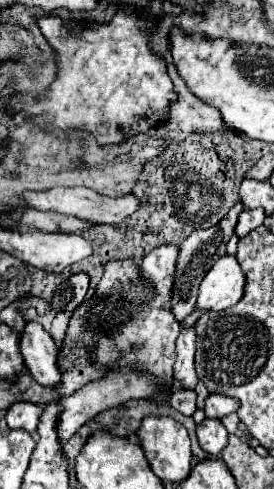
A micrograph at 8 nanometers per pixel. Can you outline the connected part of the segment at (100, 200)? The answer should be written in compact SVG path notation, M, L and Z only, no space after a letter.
M79 186L79 188L53 188L47 192L25 192L23 196L29 202L29 206L33 206L37 210L55 210L55 212L71 214L71 216L77 216L81 220L89 220L95 224L121 224L133 212L137 212L141 206L139 198L135 198L133 194L123 196L123 198L109 198L109 196L103 196L91 188L87 190L83 186Z

